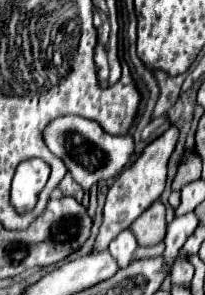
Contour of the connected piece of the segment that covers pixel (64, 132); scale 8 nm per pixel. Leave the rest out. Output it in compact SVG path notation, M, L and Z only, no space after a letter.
M63 115L51 119L43 129L43 141L53 155L63 159L65 167L83 189L89 189L91 185L109 177L115 177L133 155L131 135L109 135L101 131L99 123L77 115Z

